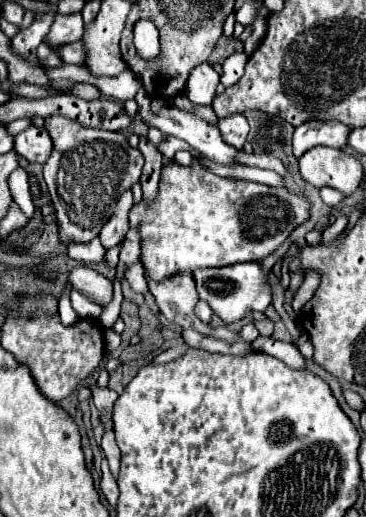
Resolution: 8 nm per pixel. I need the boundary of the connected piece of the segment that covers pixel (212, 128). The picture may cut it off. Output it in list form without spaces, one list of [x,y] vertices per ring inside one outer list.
[[[139,88],[139,92],[135,94],[135,102],[139,106],[137,114],[141,116],[141,120],[143,120],[145,126],[149,126],[149,128],[153,126],[153,128],[161,130],[163,134],[171,134],[171,136],[177,136],[177,138],[185,140],[187,144],[191,144],[193,148],[197,148],[201,154],[205,154],[209,160],[213,160],[217,164],[223,164],[223,166],[233,166],[235,164],[233,156],[237,154],[237,150],[233,146],[227,146],[223,142],[223,138],[221,138],[221,134],[219,134],[219,130],[217,130],[215,124],[209,124],[209,122],[197,118],[195,114],[191,114],[187,110],[181,110],[177,106],[167,106],[167,108],[161,108],[157,114],[153,114],[151,112],[151,98],[149,98],[149,94],[143,88]]]

